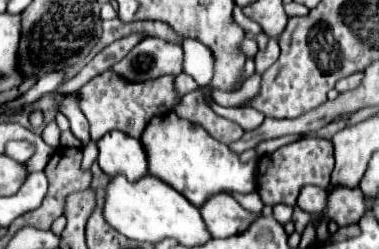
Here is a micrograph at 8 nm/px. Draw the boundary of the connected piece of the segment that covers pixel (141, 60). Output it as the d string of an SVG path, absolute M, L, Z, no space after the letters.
M147 37L111 69L127 81L141 83L145 79L157 79L161 75L179 75L181 61L181 45L171 45L157 37Z

